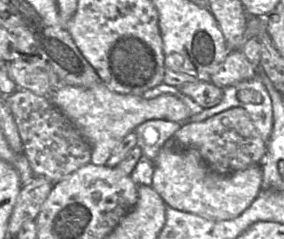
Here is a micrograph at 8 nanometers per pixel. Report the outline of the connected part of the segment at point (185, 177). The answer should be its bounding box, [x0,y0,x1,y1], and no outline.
[152,147,262,221]

